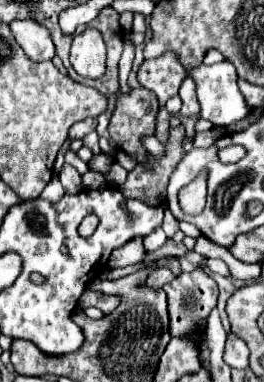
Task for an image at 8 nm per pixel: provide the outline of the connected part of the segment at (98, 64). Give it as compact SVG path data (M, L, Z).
M86 28L72 40L72 66L85 78L96 79L103 75L106 61L106 45L96 29Z

